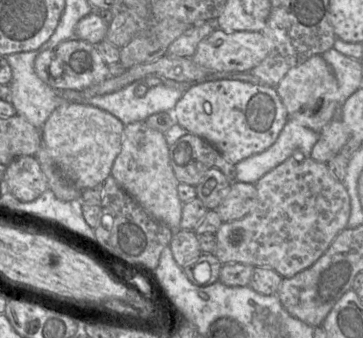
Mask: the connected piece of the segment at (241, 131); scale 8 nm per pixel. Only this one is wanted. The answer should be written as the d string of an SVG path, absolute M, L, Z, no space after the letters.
M229 79L190 84L172 115L177 124L210 142L233 165L268 149L289 119L275 87Z

